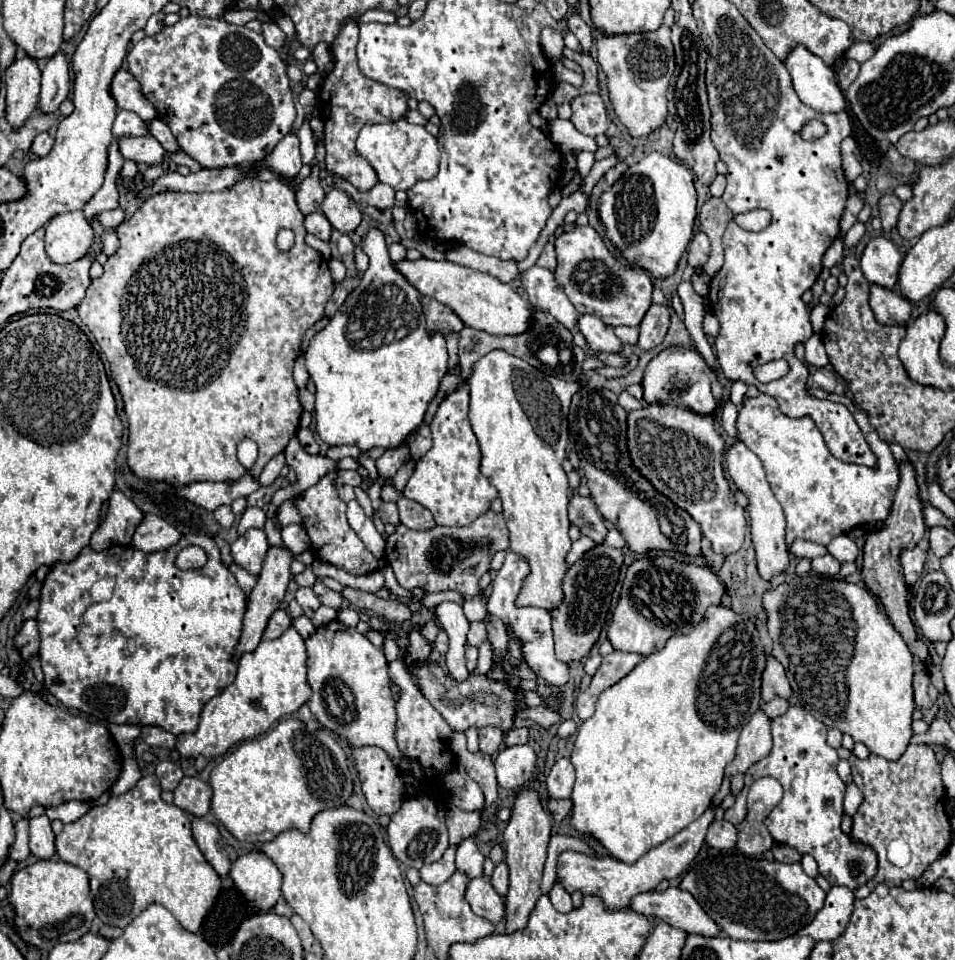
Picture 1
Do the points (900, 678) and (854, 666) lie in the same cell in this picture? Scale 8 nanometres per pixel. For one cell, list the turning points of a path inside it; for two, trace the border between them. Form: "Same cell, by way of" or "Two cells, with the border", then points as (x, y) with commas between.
Same cell, by way of (878, 673)

